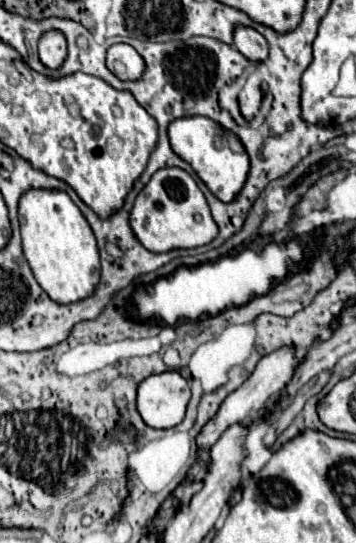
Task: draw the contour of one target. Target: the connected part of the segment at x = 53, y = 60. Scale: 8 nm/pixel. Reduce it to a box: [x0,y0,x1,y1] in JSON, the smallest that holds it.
[38,29,66,69]

